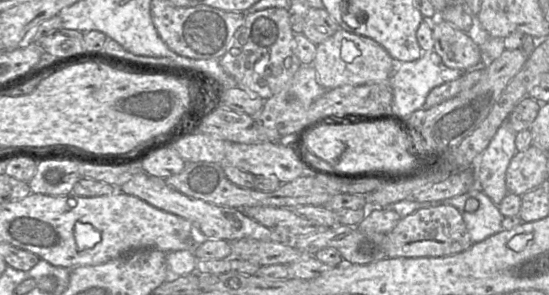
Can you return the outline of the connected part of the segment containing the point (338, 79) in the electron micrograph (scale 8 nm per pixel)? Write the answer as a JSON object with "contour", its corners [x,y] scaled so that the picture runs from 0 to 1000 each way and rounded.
{"contour":[[[619,95],[577,153],[568,224],[576,237],[579,281],[597,305],[634,288],[709,281],[721,234],[721,210],[685,139]]]}

